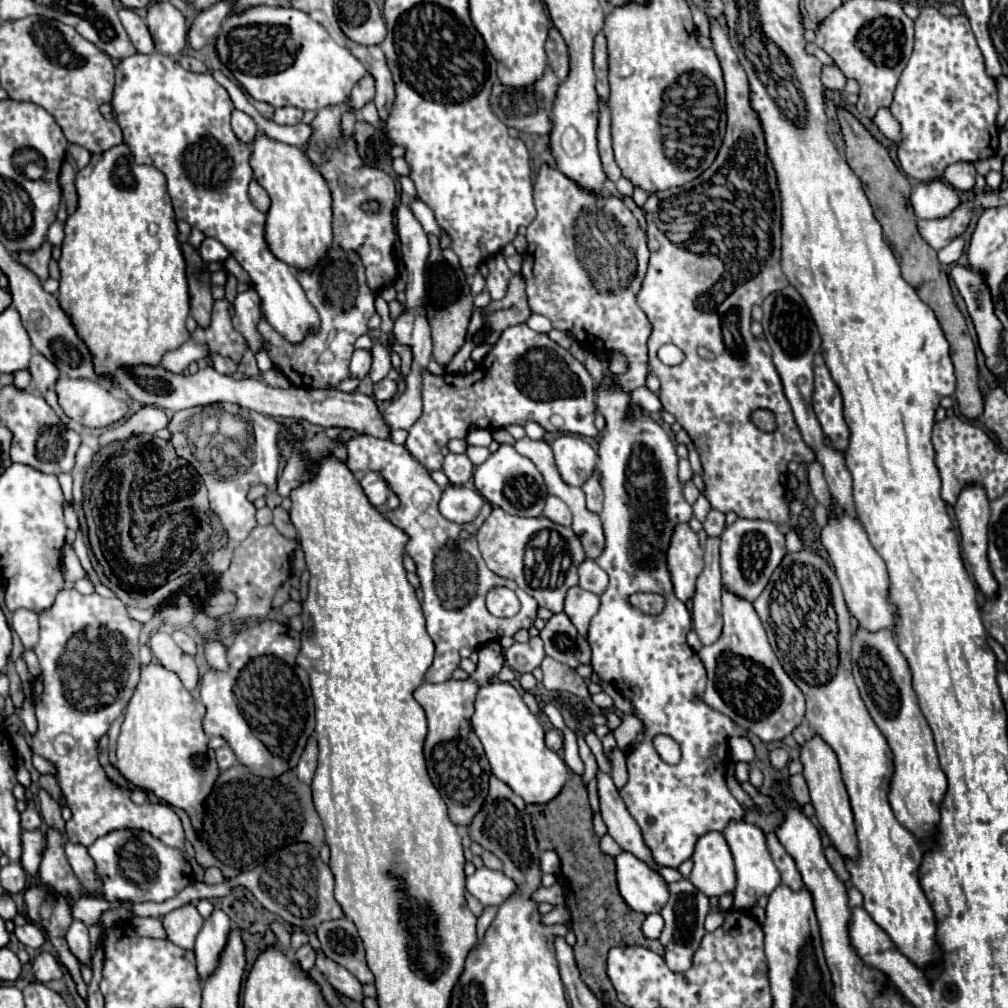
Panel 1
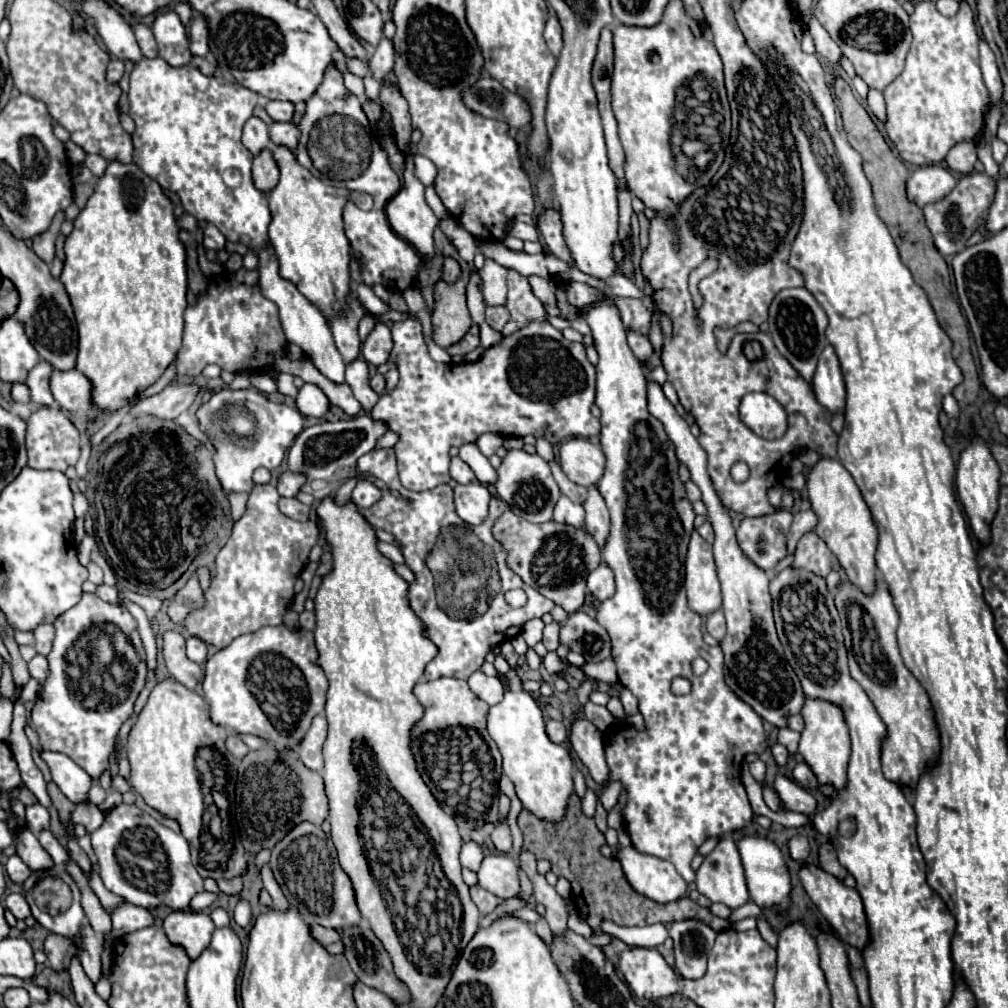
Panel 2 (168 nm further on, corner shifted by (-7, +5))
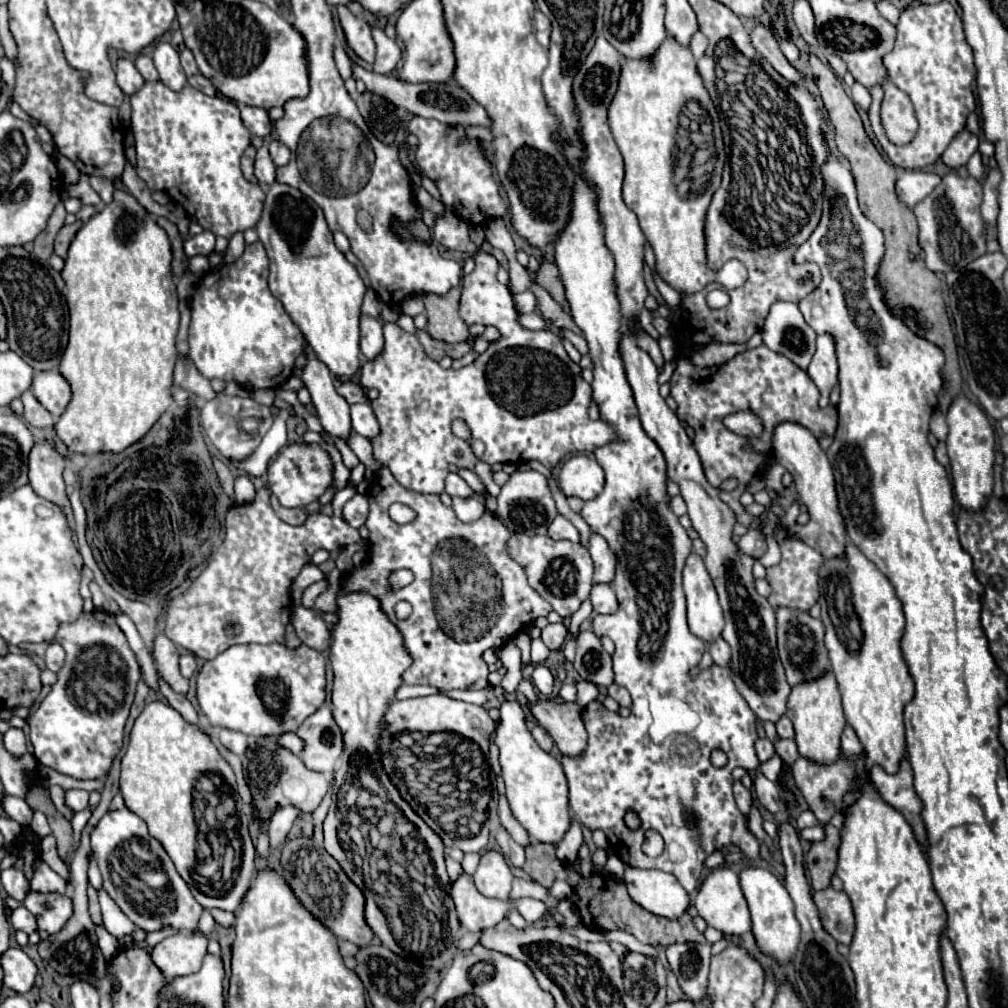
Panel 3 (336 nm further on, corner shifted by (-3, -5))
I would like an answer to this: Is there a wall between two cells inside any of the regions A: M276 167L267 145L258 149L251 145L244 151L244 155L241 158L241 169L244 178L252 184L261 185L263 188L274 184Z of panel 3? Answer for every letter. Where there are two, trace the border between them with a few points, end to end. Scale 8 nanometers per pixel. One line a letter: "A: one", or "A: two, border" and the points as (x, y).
A: two, border (257, 149), (254, 156), (253, 173), (259, 183)

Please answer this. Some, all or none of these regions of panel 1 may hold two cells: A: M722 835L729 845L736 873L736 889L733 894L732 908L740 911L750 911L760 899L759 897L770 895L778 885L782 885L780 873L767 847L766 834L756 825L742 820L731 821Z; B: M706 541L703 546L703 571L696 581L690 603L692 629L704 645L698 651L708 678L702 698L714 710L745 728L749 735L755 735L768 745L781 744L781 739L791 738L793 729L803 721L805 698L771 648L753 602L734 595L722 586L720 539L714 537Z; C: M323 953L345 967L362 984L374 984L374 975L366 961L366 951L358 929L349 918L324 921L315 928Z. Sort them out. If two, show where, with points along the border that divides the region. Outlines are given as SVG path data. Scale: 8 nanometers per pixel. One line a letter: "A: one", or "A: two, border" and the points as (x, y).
A: one
B: two, border (722, 586), (720, 593), (721, 634), (712, 643), (704, 646)
C: one

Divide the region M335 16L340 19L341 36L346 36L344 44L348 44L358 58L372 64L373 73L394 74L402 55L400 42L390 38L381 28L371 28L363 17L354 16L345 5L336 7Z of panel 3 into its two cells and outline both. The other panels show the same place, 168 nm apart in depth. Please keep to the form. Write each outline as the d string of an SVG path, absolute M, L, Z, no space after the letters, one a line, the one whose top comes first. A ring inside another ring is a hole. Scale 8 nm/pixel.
M345 5L336 7L335 16L340 19L341 36L346 36L346 40L343 39L344 44L348 44L358 58L373 65L376 45L371 26L364 21L363 17L354 16Z
M373 27L371 32L376 45L373 73L383 75L394 74L402 55L400 42L390 38L381 28Z

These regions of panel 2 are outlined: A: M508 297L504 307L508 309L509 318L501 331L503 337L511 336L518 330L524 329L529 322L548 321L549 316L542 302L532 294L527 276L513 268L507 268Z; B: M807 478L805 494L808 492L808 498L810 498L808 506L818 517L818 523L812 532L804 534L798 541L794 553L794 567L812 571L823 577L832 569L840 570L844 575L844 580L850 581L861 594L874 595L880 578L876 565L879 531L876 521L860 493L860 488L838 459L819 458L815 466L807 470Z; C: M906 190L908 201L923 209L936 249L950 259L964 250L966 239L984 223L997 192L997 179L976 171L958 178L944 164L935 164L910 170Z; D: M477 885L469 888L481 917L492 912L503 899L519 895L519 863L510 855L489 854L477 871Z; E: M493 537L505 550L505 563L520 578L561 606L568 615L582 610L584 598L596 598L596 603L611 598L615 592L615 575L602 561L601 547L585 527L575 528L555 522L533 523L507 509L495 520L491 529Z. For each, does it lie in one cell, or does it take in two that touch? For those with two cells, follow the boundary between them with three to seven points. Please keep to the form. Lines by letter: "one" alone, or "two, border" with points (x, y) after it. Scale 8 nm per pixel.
A: one
B: two, border (813, 530), (837, 559), (840, 569)
C: two, border (958, 178), (954, 188), (945, 197), (928, 204), (923, 209)
D: two, border (477, 885), (479, 884), (484, 889), (503, 898)
E: two, border (602, 562), (586, 577), (586, 592), (588, 596)

